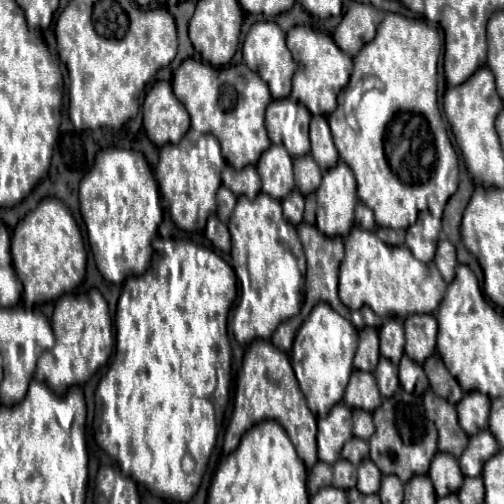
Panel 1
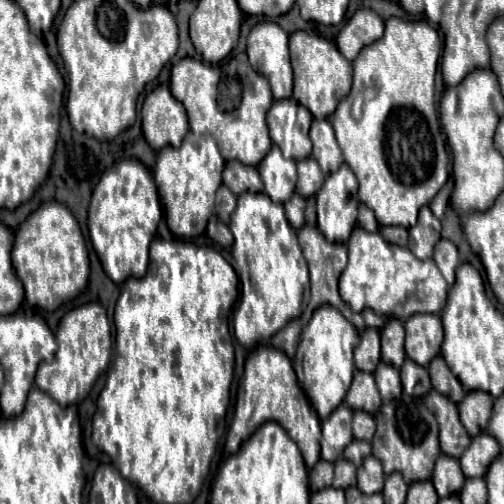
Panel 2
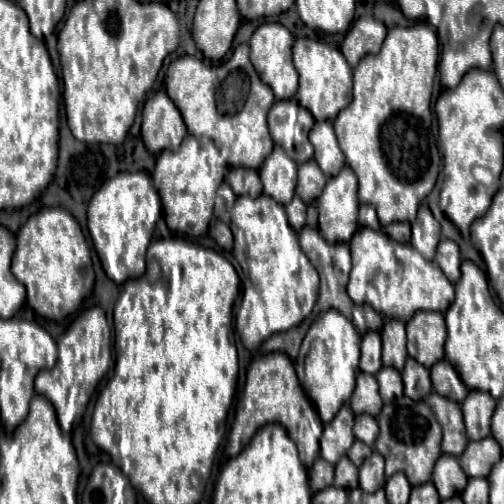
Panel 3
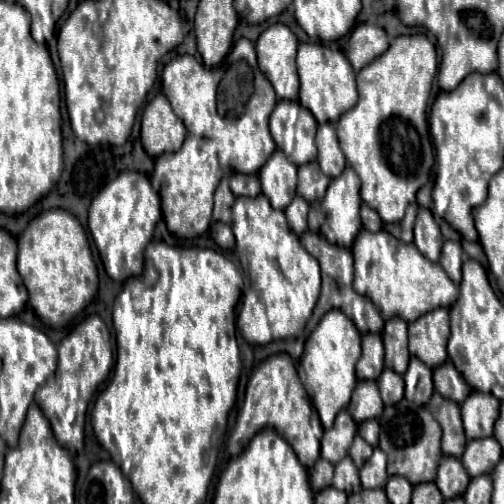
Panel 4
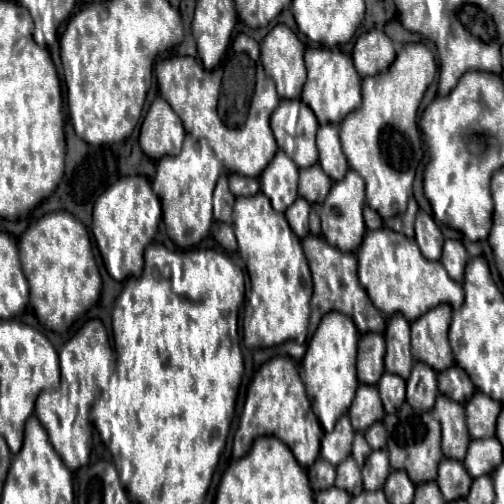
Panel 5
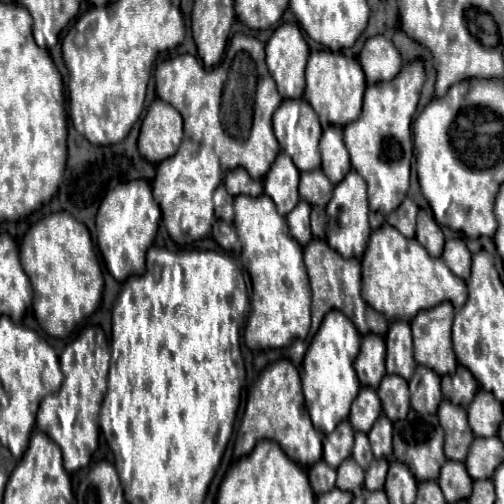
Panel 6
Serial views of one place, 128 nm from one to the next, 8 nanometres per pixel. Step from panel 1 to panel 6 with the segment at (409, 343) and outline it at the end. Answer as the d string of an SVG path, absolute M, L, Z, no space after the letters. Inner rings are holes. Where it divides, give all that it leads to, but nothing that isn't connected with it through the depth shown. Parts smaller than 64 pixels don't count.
M444 302L436 308L418 312L410 322L414 338L414 358L418 364L432 368L436 374L452 374L458 366L450 330L454 320L454 306Z

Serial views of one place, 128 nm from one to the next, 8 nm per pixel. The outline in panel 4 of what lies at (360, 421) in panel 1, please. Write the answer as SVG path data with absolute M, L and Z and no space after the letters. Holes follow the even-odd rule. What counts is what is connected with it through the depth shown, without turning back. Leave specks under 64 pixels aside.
M366 420L358 426L358 434L370 444L370 446L376 446L378 444L378 432L380 432L380 424L378 420Z

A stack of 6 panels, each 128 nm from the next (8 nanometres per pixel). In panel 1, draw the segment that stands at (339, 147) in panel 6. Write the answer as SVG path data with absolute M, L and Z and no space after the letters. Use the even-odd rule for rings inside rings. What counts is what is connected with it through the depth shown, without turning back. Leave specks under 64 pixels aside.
M312 116L310 122L310 142L312 142L312 156L322 172L332 168L332 164L338 162L338 150L334 146L328 120L326 116Z

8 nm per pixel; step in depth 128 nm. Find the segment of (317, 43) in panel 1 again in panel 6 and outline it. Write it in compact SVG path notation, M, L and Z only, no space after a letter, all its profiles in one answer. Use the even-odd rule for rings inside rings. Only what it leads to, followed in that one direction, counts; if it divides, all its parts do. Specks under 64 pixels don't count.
M318 50L310 54L306 65L304 100L308 100L314 112L318 114L322 128L344 126L356 120L360 116L364 88L366 88L364 72L360 72L360 64L356 58L348 58L340 52L330 50Z

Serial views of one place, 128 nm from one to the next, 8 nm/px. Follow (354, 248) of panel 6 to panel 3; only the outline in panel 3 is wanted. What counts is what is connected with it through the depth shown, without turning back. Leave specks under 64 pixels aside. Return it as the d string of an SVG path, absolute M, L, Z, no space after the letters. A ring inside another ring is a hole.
M344 166L318 198L318 230L328 242L348 242L358 228L358 178Z

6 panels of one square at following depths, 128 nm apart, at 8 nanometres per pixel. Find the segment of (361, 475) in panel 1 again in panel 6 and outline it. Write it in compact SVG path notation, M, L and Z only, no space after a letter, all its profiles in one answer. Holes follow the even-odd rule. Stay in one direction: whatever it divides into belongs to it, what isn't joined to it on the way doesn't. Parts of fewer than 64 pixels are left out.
M384 458L372 460L372 464L366 470L366 482L364 482L364 486L368 490L382 490L384 488L384 482L386 482L388 468L390 468L390 462L388 460L384 460Z

